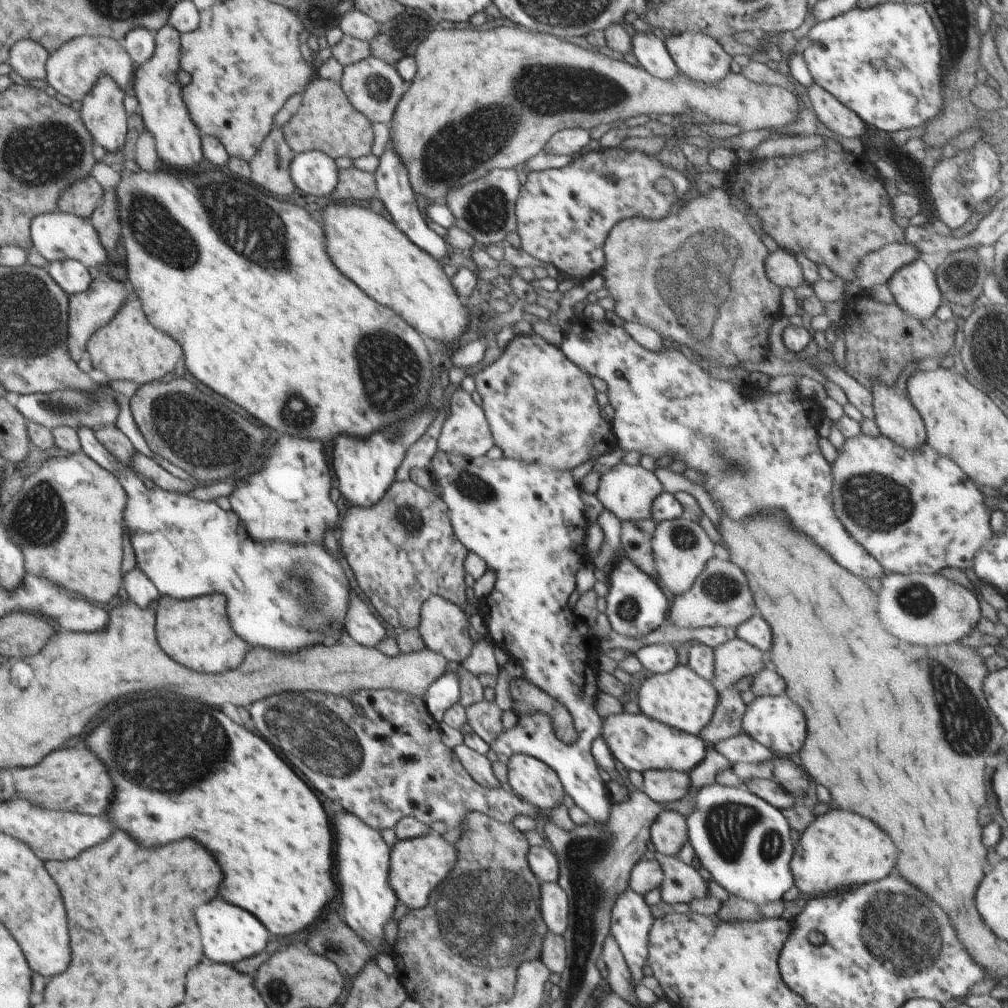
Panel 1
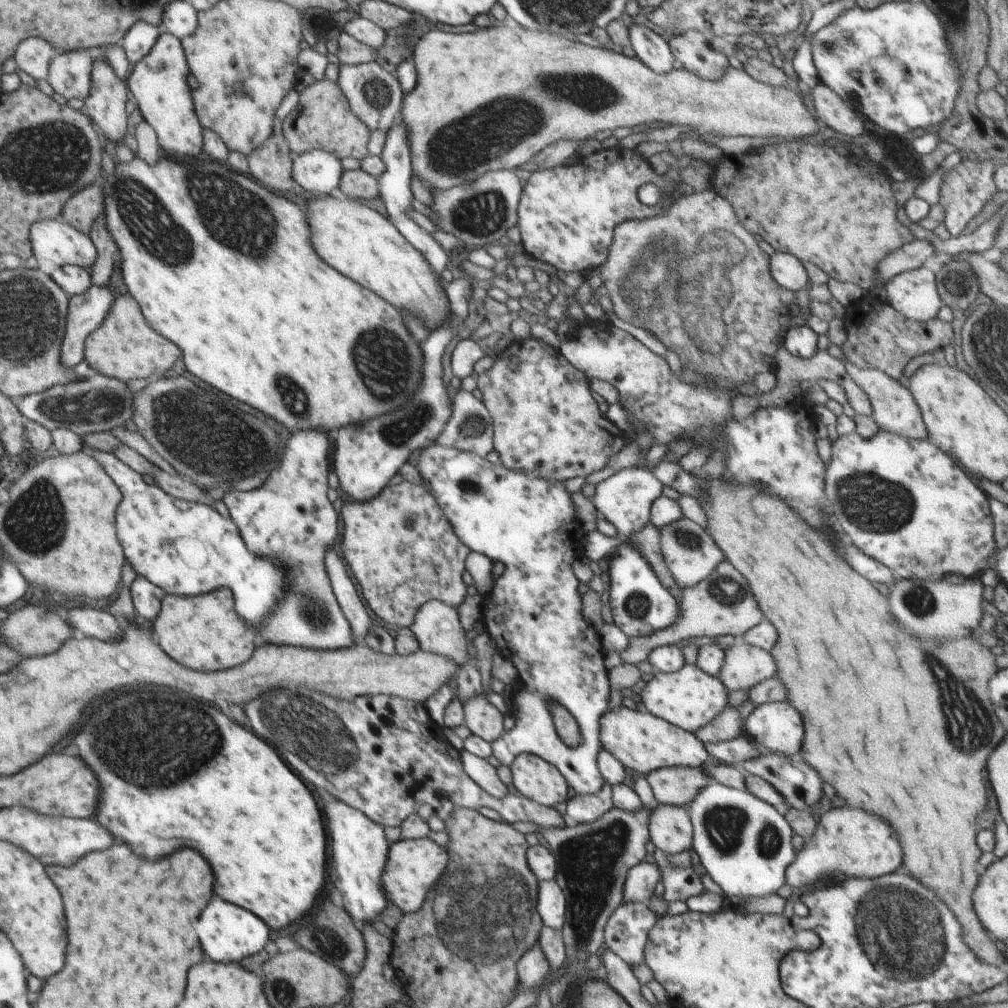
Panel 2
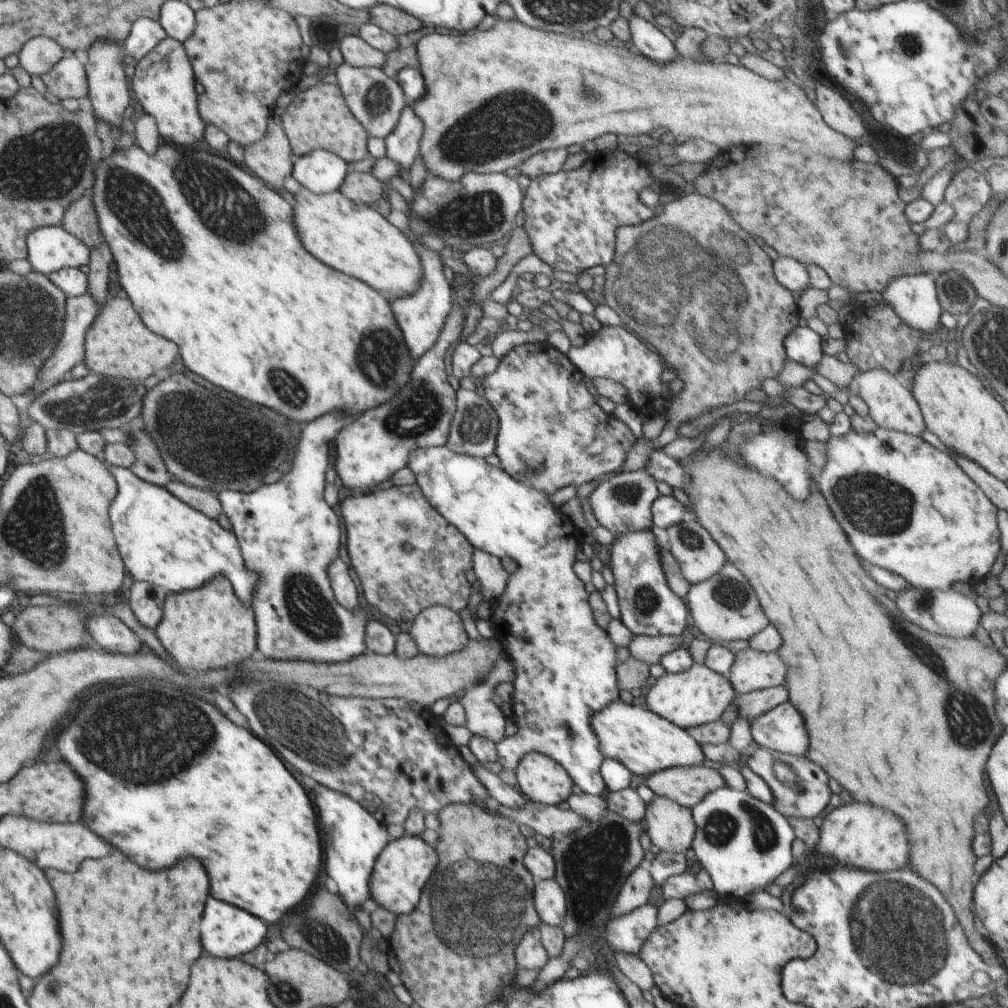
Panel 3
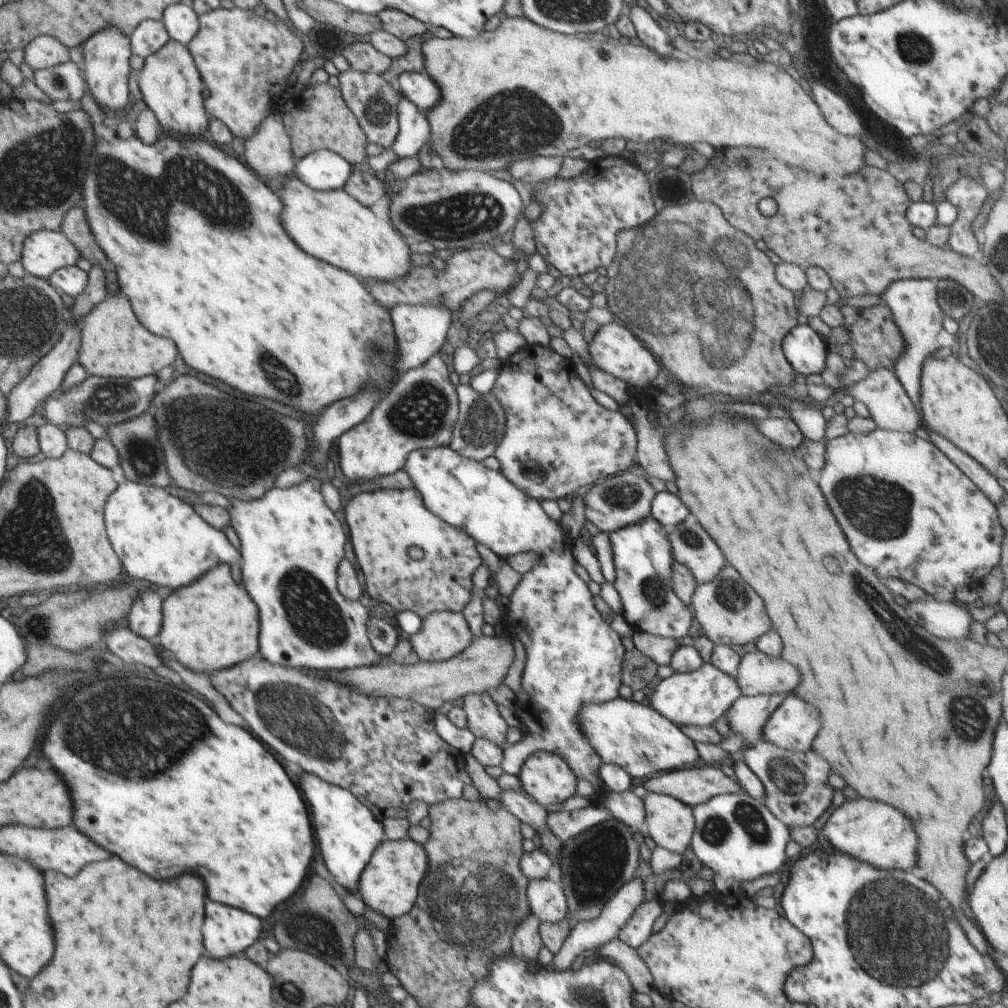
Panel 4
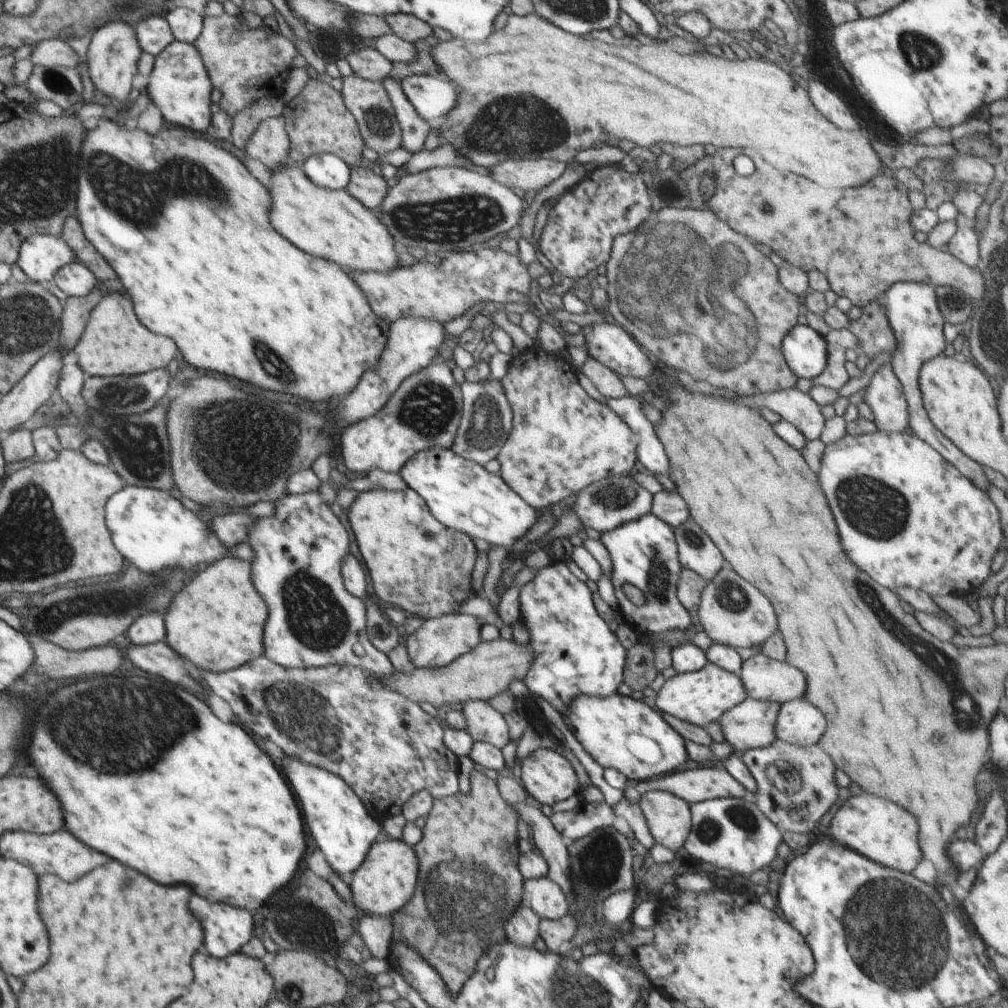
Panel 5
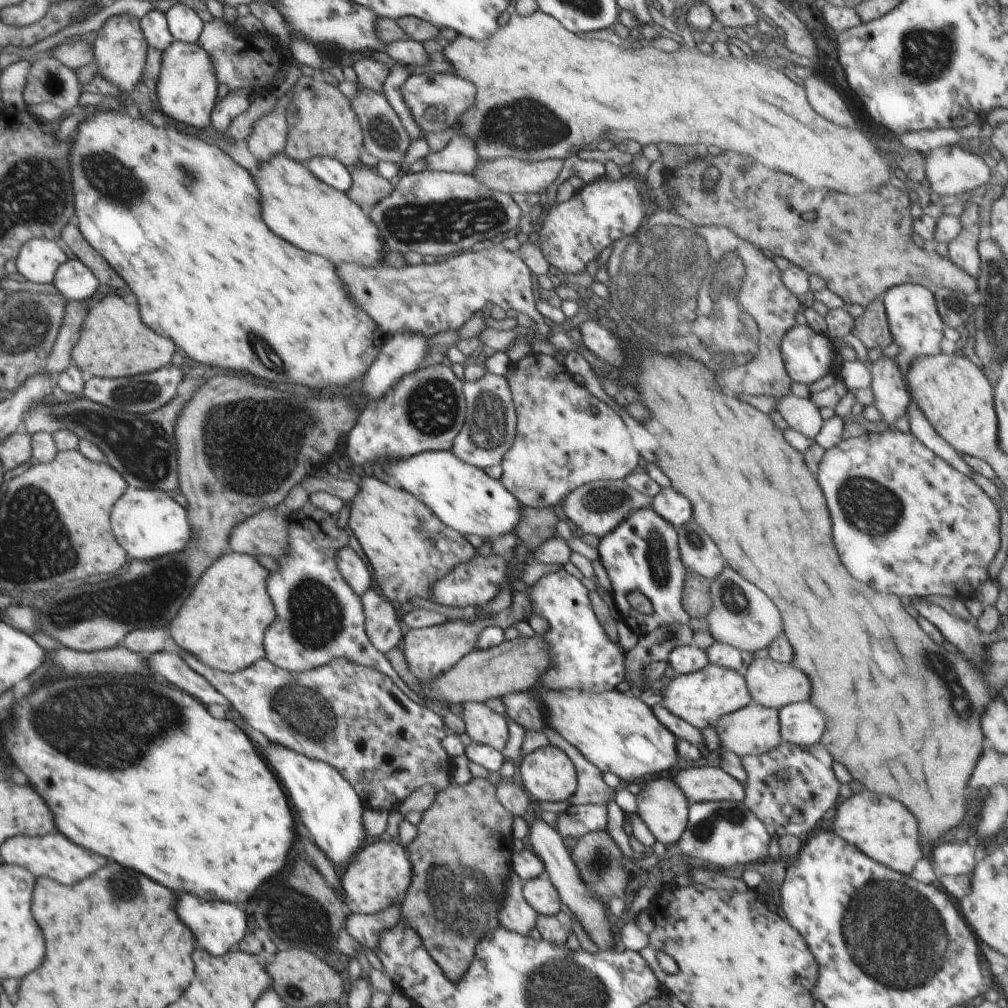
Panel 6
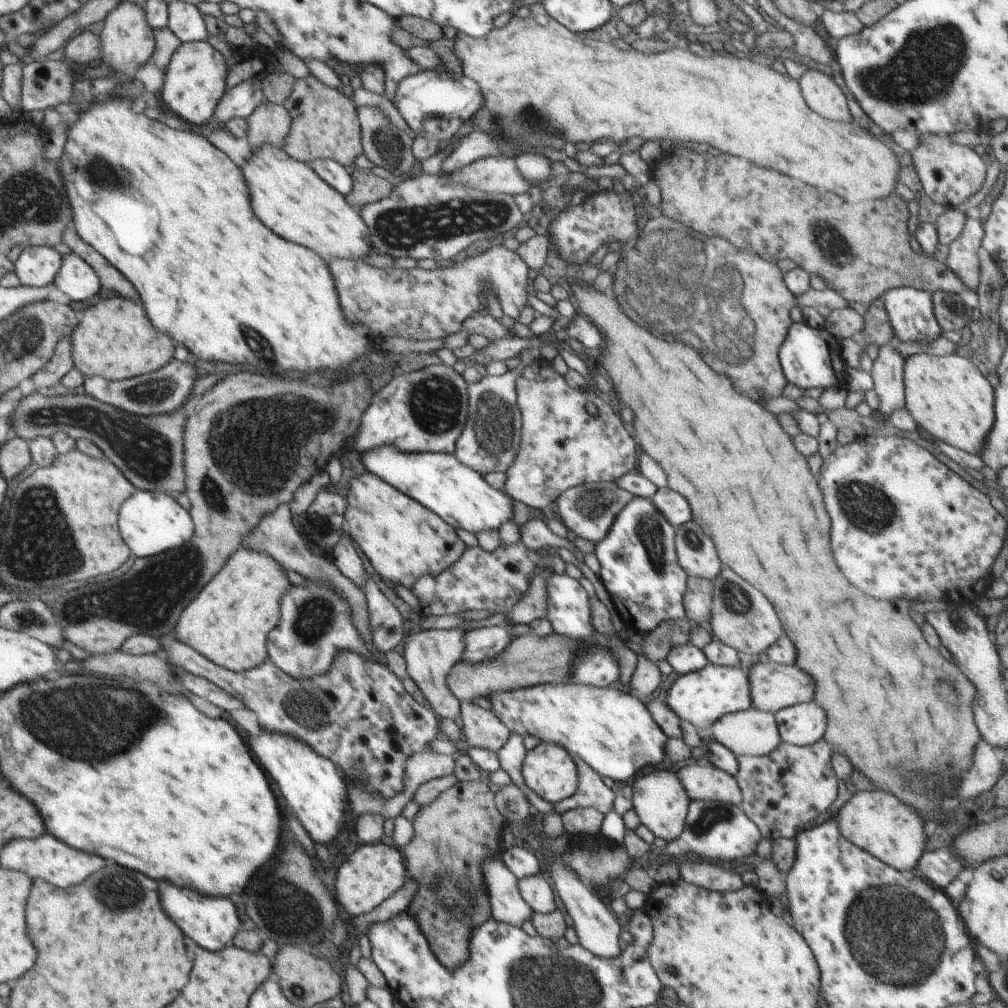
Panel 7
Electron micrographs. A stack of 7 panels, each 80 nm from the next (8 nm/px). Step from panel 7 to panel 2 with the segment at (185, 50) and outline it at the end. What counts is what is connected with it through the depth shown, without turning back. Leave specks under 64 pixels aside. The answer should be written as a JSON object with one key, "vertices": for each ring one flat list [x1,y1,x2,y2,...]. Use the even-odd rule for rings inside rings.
{"vertices":[[163,30,152,50,135,64,126,80,144,120,156,131,164,155,176,160,196,157,203,150,204,128,193,105,192,90,188,87,190,73,181,40]]}

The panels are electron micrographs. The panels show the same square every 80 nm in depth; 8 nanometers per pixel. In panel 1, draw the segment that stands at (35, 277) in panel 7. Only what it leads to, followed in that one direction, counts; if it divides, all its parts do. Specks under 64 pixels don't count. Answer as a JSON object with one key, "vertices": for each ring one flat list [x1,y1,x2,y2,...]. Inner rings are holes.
{"vertices":[[56,210,53,213,38,215,31,222,30,236,33,250,50,263,74,259,81,262,87,269,92,269,107,263,109,257,105,246,102,246,100,235,89,218,83,219,75,214,61,213]]}

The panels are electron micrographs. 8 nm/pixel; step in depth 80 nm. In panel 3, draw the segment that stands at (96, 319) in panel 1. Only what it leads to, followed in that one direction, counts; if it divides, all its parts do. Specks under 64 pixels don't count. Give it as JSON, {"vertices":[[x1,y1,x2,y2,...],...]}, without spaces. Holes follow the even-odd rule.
{"vertices":[[87,292,79,297,66,298,66,316,63,334,58,344,54,347,50,358,43,362,39,370,38,383,29,390,32,396,36,397,41,394,42,390,46,390,48,386,60,382,66,372,70,372,77,364,83,362,85,357,85,334,87,328,92,324,94,317,98,314,100,307,101,305,98,305]]}

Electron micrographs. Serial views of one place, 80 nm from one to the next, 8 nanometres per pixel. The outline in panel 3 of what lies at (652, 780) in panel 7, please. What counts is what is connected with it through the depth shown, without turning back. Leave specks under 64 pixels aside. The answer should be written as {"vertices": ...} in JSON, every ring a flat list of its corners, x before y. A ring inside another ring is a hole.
{"vertices":[[656,795,645,807,645,819,654,849,684,854,691,847,695,822,688,807]]}

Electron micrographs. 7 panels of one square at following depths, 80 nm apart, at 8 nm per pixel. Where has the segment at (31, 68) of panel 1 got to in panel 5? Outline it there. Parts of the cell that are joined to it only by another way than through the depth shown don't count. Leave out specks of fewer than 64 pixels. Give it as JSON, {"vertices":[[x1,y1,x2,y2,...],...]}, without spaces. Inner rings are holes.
{"vertices":[[44,39,36,44,30,60,34,65,76,68,80,56,62,39]]}

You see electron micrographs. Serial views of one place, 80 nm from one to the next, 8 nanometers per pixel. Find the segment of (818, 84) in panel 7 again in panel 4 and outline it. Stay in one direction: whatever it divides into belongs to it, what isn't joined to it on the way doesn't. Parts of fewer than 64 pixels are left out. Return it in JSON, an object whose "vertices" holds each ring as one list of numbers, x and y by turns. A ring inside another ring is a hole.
{"vertices":[[810,80,810,85,814,102,834,130,843,135,862,136,864,130,860,118,843,97,818,80]]}

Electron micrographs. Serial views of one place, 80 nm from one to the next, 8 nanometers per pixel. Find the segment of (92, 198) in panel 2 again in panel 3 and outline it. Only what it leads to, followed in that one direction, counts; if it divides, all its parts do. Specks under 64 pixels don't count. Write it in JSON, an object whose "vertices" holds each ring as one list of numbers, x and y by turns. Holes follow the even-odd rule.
{"vertices":[[90,193,80,197,66,209,61,226,90,250,101,244,101,230]]}

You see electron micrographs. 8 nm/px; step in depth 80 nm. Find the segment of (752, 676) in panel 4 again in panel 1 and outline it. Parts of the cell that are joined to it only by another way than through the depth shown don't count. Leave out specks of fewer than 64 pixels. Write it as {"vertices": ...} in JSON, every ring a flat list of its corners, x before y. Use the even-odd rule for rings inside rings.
{"vertices":[[736,636,714,648,714,683,719,690,732,687,746,676,755,677,768,669,767,653]]}

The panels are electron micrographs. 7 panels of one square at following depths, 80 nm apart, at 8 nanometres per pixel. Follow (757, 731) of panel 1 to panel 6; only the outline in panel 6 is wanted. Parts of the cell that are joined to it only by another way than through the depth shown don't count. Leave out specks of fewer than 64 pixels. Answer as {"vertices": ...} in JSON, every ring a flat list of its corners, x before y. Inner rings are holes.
{"vertices":[[810,702,792,703,779,709,779,729,783,742,810,746,824,732,824,716]]}

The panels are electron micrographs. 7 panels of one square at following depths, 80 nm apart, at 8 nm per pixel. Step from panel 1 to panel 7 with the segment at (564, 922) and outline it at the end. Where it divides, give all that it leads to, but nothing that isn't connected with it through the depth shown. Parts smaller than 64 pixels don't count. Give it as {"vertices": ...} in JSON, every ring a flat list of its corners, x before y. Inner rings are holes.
{"vertices":[[544,874,521,878,518,886,522,898,534,913,551,913,559,907,558,897,554,896,554,890]]}

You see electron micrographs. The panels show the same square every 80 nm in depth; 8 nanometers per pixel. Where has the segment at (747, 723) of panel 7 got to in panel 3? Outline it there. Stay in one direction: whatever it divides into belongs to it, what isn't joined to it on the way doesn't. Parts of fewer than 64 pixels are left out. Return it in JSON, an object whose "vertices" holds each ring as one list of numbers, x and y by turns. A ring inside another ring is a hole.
{"vertices":[[780,685,770,687,769,689,744,693,743,695,736,696,736,700,738,717,752,723,755,718,788,701,788,692,786,692,784,686]]}

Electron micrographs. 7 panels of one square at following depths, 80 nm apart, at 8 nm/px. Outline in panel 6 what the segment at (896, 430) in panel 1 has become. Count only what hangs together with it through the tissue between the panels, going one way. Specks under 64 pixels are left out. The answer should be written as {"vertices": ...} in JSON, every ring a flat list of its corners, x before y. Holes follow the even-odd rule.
{"vertices":[[882,356,873,362,870,369,874,406,884,418,880,428,894,427,895,421,907,412,911,403,903,372,896,359]]}

